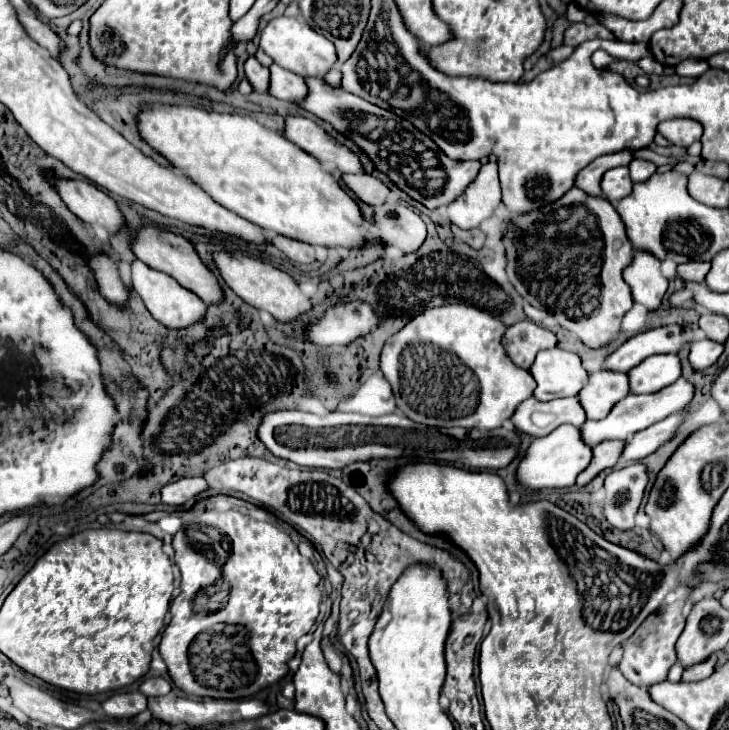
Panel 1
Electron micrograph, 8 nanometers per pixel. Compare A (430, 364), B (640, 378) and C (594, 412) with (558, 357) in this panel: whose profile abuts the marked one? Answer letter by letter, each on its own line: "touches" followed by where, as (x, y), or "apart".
A: touches (535, 381)
B: apart
C: touches (582, 386)

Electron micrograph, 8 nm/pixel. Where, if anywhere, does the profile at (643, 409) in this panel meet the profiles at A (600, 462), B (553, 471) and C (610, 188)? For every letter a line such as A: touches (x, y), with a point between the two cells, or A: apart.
A: touches (608, 439)
B: touches (583, 439)
C: apart

